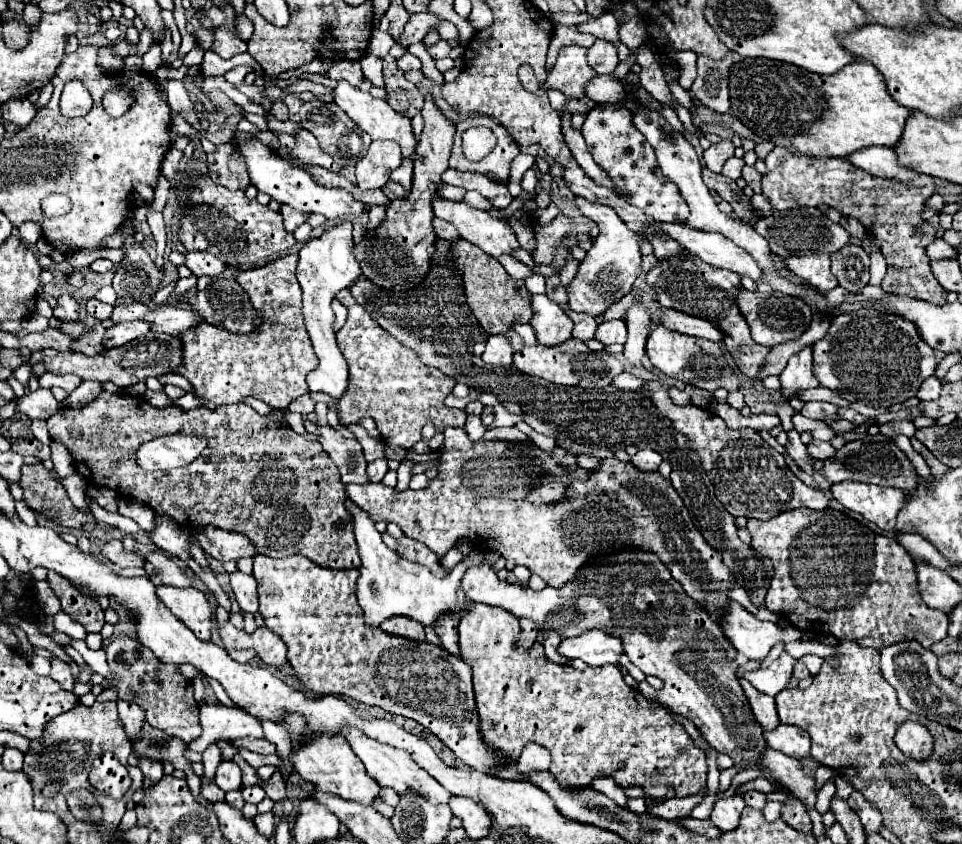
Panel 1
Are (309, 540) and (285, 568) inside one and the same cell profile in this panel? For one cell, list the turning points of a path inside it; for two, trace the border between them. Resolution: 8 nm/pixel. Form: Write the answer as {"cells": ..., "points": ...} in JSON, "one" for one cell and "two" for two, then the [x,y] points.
{"cells":"two","points":[[257,554],[273,557],[274,559],[285,559],[292,555],[304,555],[304,557],[307,557],[311,562],[320,567],[335,570],[359,569]]}

